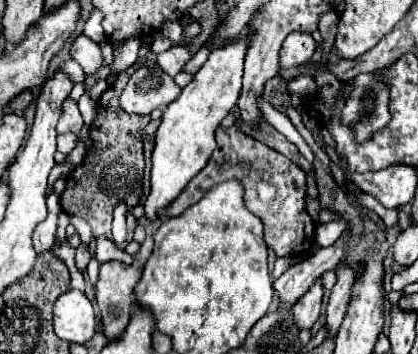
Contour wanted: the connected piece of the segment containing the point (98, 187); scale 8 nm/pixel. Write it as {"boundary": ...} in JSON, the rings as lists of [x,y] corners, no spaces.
{"boundary":[[[121,73],[121,77],[111,85],[101,99],[97,101],[97,119],[89,127],[91,137],[95,139],[97,147],[101,149],[101,167],[85,167],[79,165],[67,179],[67,187],[61,193],[61,209],[67,215],[77,215],[85,219],[89,225],[93,225],[93,235],[105,235],[111,237],[111,221],[113,221],[113,207],[117,201],[125,201],[125,205],[131,209],[137,205],[141,197],[141,185],[143,185],[143,127],[151,121],[149,117],[137,117],[137,115],[125,115],[121,113],[117,105],[117,97],[121,95],[121,89],[125,87],[127,73]]]}

